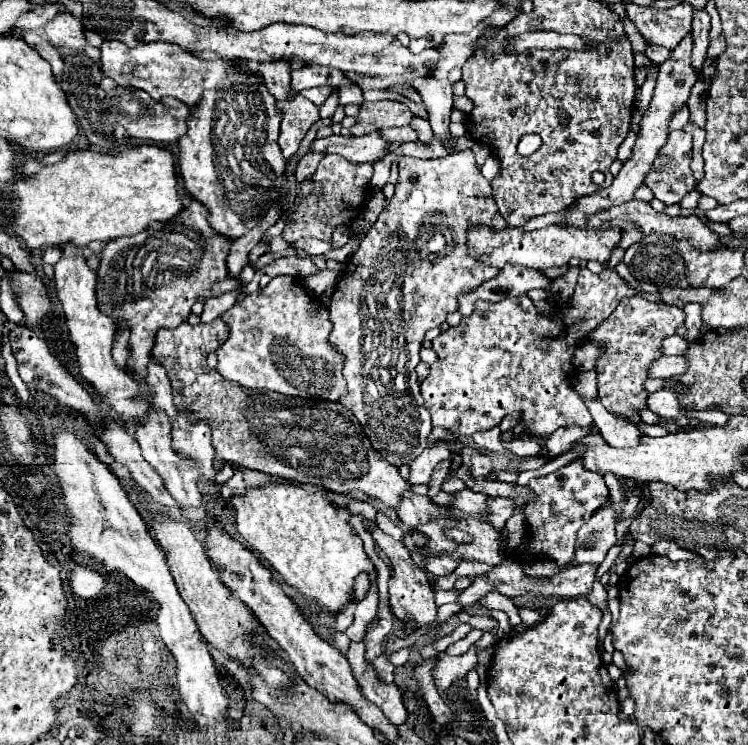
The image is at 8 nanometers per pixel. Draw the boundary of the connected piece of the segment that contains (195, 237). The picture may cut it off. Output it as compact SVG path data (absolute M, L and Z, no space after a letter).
M193 200L179 216L165 224L153 224L145 232L111 240L105 246L97 270L97 300L107 316L115 322L123 318L129 324L129 344L133 348L129 364L137 368L137 376L147 376L149 352L159 328L177 328L177 324L187 320L195 302L205 302L211 296L239 288L241 280L229 276L227 270L231 242L211 228L207 208Z

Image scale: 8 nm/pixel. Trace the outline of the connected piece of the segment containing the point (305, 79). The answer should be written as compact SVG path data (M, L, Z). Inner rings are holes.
M309 65L293 72L293 80L291 80L293 92L301 92L301 90L313 88L313 86L335 86L337 88L343 84L333 84L332 78L329 78L324 70L315 71Z

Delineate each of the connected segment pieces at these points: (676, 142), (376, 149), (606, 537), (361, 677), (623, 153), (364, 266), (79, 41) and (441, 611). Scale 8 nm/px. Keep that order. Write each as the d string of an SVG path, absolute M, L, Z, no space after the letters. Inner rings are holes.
M673 130L669 142L659 150L653 170L645 184L653 190L655 198L667 206L681 202L681 198L695 188L691 172L691 136L683 130Z
M371 132L361 138L357 136L329 136L329 138L317 138L311 146L315 152L325 152L325 154L339 154L351 162L377 162L389 152L389 142L383 140L381 132Z
M607 502L577 532L573 564L585 564L585 562L601 564L607 550L617 542L615 526L617 526L617 514L613 510L613 502Z
M365 640L361 642L351 642L349 652L345 654L355 676L357 682L361 684L361 690L365 694L367 700L375 702L383 714L393 722L393 724L403 724L407 718L407 708L403 704L401 692L395 684L387 684L379 678L377 670L373 668L371 662L367 662L365 658Z
M629 129L628 135L618 149L617 158L624 164L631 158L632 148L635 142L635 134Z
M471 150L433 160L401 158L395 196L391 204L379 214L377 222L369 228L369 232L361 240L359 250L349 258L335 286L335 294L329 306L329 318L333 322L329 344L345 356L343 376L347 380L347 394L341 396L339 402L357 416L373 448L397 468L401 464L409 466L427 448L427 440L433 430L431 416L423 406L419 394L415 372L415 366L421 362L419 352L423 348L421 342L425 338L425 332L437 328L441 322L445 322L445 316L449 312L457 310L461 294L495 276L493 268L485 266L465 252L467 220L485 222L493 228L507 226L497 212L491 184L487 178L483 178ZM379 386L383 396L381 410L385 412L385 422L389 422L393 428L379 428Z
M63 12L57 18L53 18L49 24L45 24L45 34L55 48L83 50L89 44L83 22L75 18L71 12Z
M457 603L444 604L438 608L438 621L440 623L443 623L454 614L459 613L461 610L462 607L459 606Z

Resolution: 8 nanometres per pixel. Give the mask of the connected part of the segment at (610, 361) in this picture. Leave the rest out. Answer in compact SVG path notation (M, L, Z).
M631 296L621 300L613 316L605 320L593 336L591 342L607 342L607 352L597 360L597 382L599 382L599 400L601 404L619 420L629 424L639 424L641 410L647 410L647 390L645 380L649 380L649 368L655 358L663 356L661 344L667 336L673 336L677 328L685 324L685 312L679 306L655 304L641 296Z

